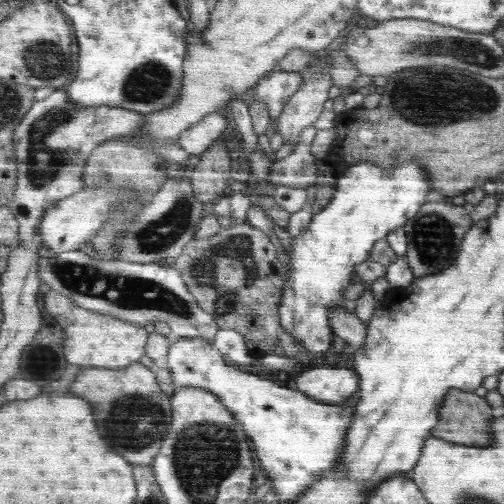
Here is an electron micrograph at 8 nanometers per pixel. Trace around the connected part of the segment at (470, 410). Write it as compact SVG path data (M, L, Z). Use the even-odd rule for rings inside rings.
M451 390L447 393L442 406L439 408L440 428L434 428L432 436L461 445L490 446L494 442L490 426L492 420L502 415L500 411L499 408L491 407L490 403L486 402L486 398L480 398L472 392Z

